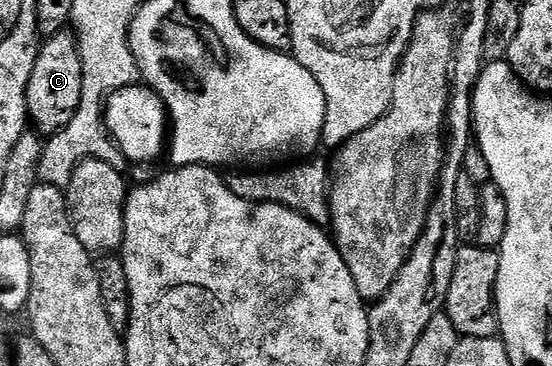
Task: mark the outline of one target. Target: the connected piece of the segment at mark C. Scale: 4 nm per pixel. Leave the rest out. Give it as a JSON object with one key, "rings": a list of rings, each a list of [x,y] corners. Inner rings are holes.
{"rings":[[[75,31],[59,32],[41,43],[34,70],[30,74],[30,82],[26,86],[28,118],[31,127],[41,137],[56,136],[66,126],[70,126],[70,118],[78,114],[78,106],[82,102],[83,77],[82,54]]]}

